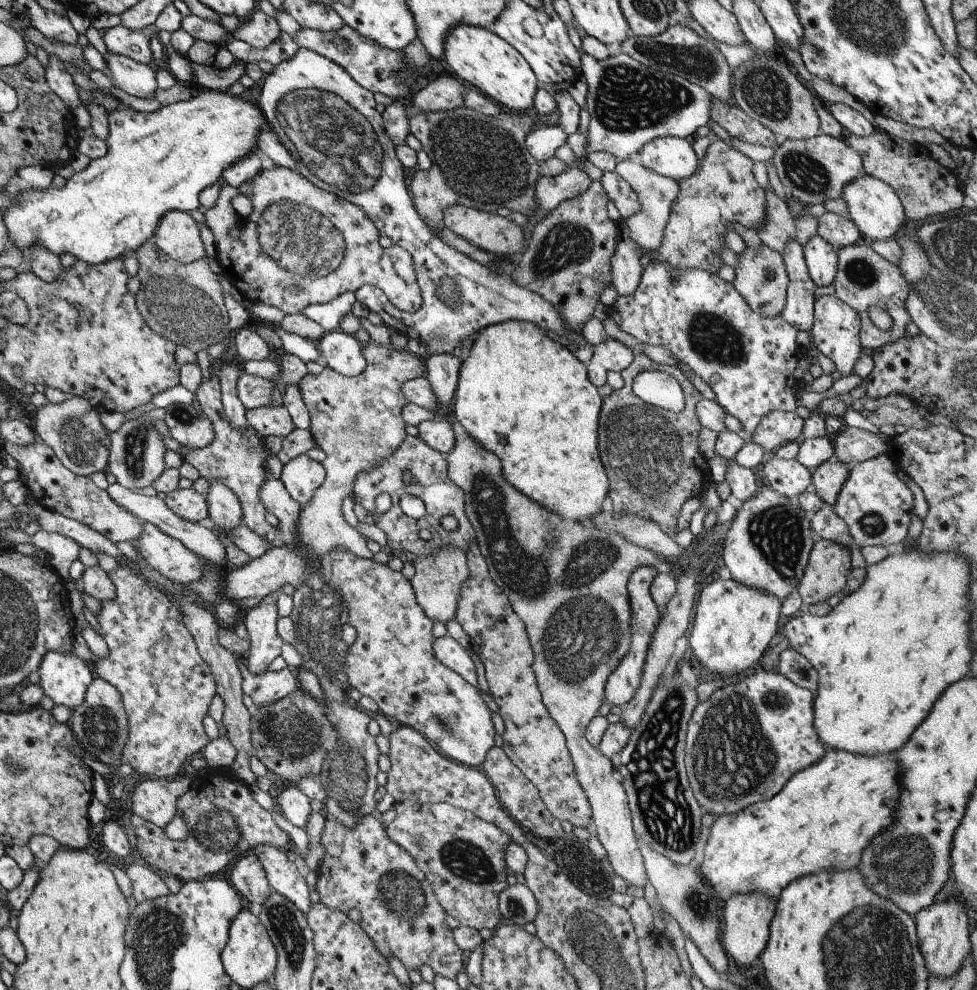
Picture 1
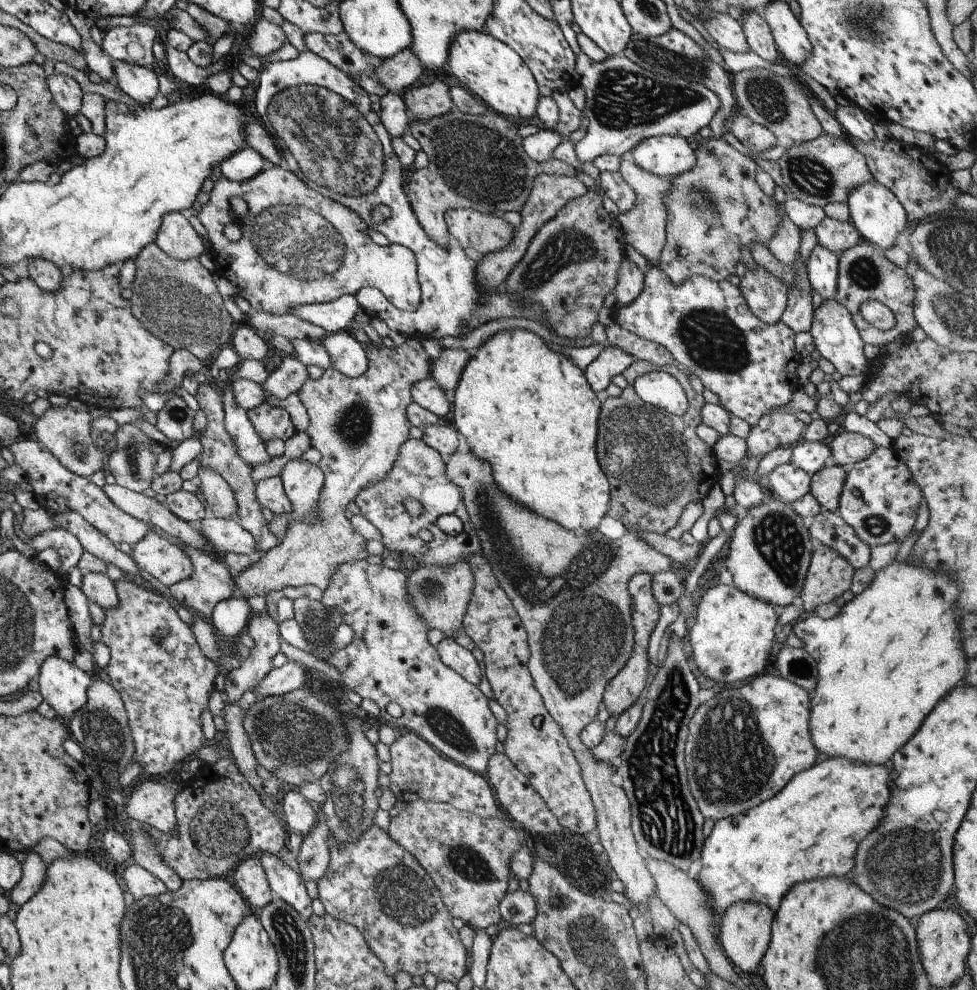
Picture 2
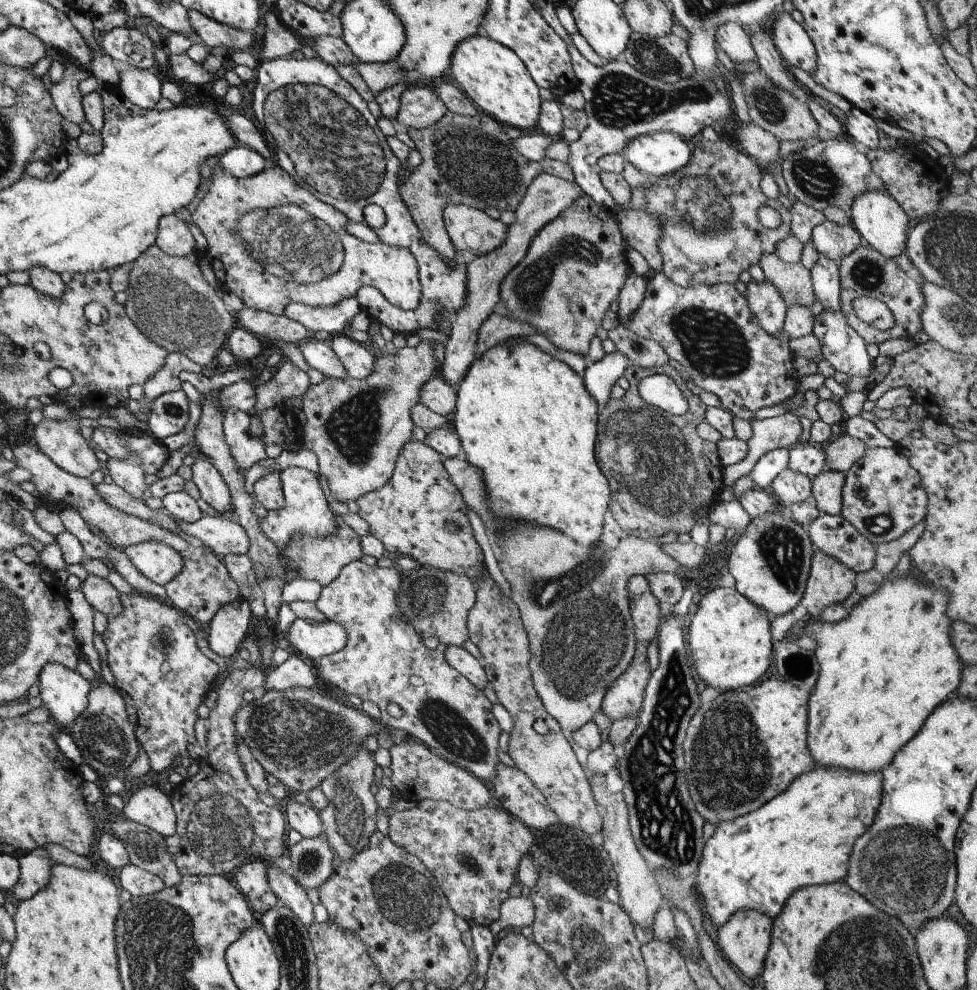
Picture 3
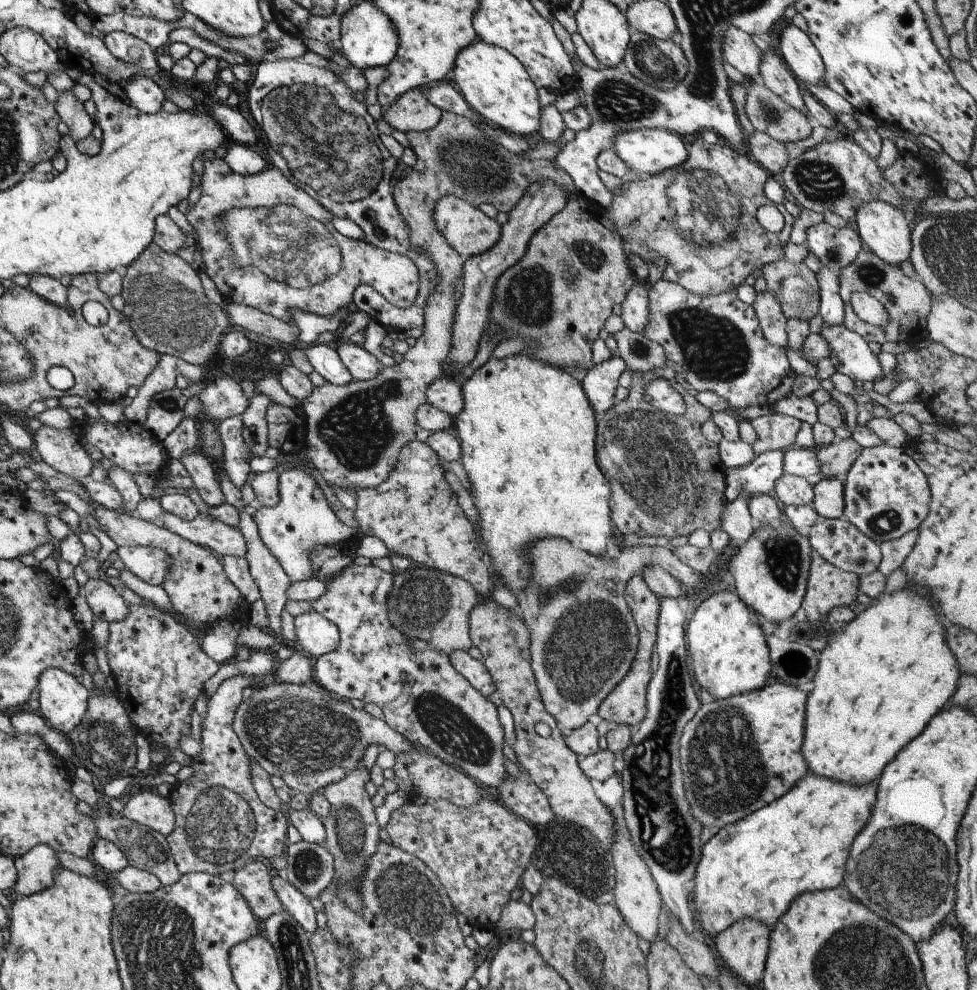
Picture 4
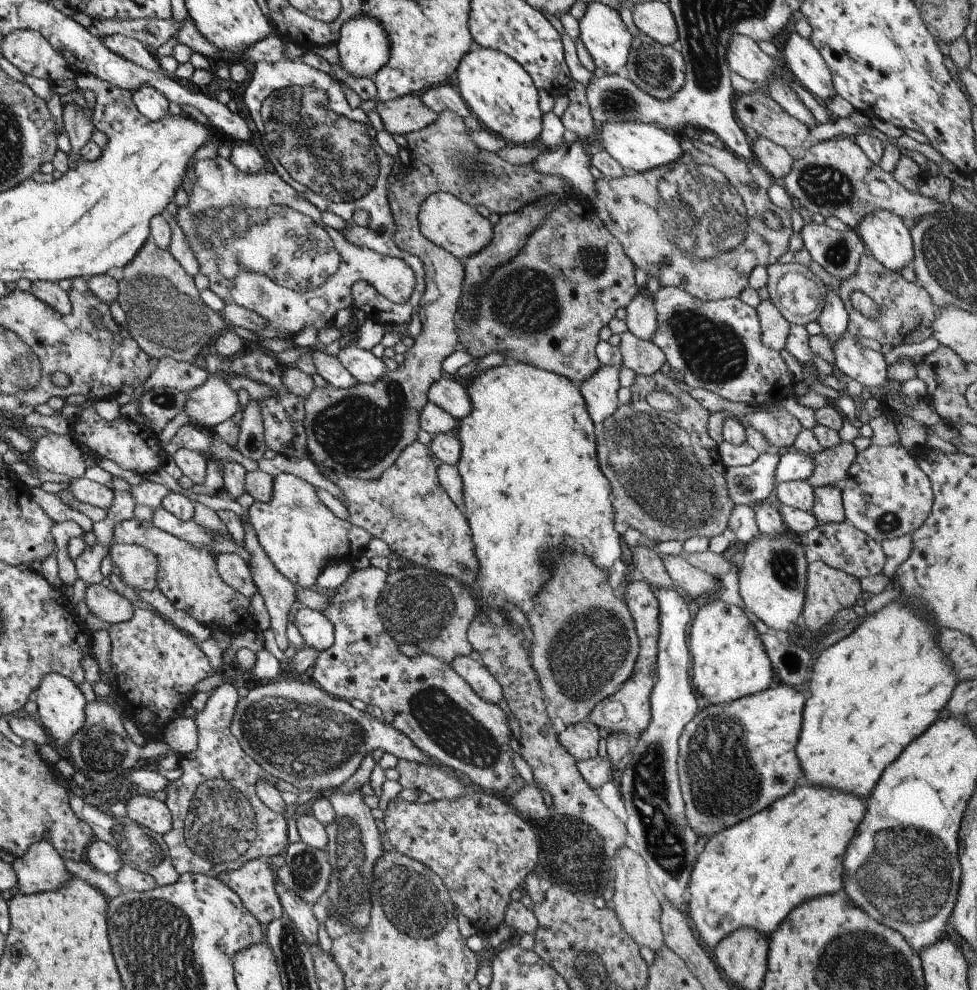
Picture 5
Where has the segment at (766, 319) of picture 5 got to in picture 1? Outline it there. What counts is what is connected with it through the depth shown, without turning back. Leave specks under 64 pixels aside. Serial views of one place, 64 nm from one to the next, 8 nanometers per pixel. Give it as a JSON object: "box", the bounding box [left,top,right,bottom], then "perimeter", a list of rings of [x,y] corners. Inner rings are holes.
{"box":[731,244,788,318],"perimeter":[[[761,244],[759,250],[744,246],[742,254],[735,254],[736,266],[733,268],[734,279],[731,284],[733,288],[743,297],[747,306],[763,318],[773,318],[783,310],[786,301],[786,286],[788,278],[782,261],[782,257],[773,252],[769,246]]]}

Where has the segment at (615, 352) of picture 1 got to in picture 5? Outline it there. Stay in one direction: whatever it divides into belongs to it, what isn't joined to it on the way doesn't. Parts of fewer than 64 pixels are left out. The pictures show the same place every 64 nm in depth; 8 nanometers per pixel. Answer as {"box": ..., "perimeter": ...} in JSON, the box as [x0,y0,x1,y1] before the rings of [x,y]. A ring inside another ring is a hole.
{"box":[578,366,620,427],"perimeter":[[[600,366],[578,389],[587,415],[595,427],[601,425],[619,406],[616,398],[617,390],[620,388],[618,368]]]}

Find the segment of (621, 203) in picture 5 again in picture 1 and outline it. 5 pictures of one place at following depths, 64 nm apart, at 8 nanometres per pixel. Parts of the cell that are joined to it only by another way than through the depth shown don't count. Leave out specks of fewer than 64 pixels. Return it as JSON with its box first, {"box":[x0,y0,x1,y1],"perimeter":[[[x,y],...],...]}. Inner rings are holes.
{"box":[655,139,765,275],"perimeter":[[[721,139],[707,146],[698,166],[699,172],[677,181],[679,190],[671,202],[655,257],[667,262],[671,270],[699,268],[717,275],[722,265],[719,254],[725,234],[733,231],[731,226],[741,224],[756,233],[761,228],[759,224],[765,220],[765,193],[753,176],[753,161]]]}

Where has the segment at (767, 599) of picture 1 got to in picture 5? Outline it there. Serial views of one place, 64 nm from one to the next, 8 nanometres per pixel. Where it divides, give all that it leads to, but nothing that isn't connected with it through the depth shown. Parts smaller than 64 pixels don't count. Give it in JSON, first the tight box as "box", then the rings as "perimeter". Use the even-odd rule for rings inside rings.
{"box":[688,599,773,705],"perimeter":[[[720,599],[701,606],[695,616],[695,619],[693,620],[693,624],[691,624],[691,628],[689,628],[688,644],[689,654],[691,654],[691,682],[693,683],[695,690],[697,690],[701,698],[705,698],[705,701],[707,700],[707,702],[711,703],[711,705],[721,705],[738,700],[742,697],[758,694],[759,692],[762,692],[769,687],[769,684],[771,684],[771,678],[773,676],[773,670],[770,661],[768,660],[766,651],[764,650],[764,646],[760,642],[758,636],[758,632],[756,632],[752,623],[750,623],[746,618],[745,610],[741,610],[735,606],[725,604]]]}

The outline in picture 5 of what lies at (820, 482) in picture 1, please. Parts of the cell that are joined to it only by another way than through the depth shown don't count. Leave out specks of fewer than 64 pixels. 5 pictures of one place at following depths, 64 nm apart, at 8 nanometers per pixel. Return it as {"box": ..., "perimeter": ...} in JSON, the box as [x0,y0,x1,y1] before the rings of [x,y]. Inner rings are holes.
{"box":[811,487,845,524],"perimeter":[[[818,487],[812,492],[814,500],[811,513],[817,524],[839,523],[845,520],[839,488]]]}

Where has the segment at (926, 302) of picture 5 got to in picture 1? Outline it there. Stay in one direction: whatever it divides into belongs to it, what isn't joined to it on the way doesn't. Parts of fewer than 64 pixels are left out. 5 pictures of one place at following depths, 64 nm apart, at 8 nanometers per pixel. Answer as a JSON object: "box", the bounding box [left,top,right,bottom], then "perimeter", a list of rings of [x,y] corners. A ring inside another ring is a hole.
{"box":[833,239,910,350],"perimeter":[[[860,239],[855,244],[843,246],[836,249],[837,270],[833,280],[834,295],[842,298],[845,302],[857,312],[861,320],[861,328],[859,332],[861,350],[875,349],[887,342],[893,342],[897,338],[901,338],[905,334],[905,326],[910,322],[907,312],[905,312],[905,298],[907,298],[907,282],[905,278],[899,274],[897,266],[887,262],[881,258],[876,252],[869,248],[869,243],[864,239]],[[877,306],[881,310],[885,310],[891,318],[892,327],[883,332],[879,330],[869,320],[867,316],[867,308]]]}

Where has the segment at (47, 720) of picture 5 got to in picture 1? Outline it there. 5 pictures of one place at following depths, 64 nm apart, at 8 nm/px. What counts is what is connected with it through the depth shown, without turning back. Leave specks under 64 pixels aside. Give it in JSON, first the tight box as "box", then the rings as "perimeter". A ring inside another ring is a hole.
{"box":[38,652,94,711],"perimeter":[[[46,652],[38,671],[38,685],[44,696],[70,711],[83,702],[86,688],[94,677],[90,663],[73,652]]]}

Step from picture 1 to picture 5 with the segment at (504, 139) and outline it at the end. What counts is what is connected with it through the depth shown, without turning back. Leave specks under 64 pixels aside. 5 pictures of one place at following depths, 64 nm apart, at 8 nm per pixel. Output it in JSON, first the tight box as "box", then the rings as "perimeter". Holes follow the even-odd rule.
{"box":[303,111,573,480],"perimeter":[[[450,111],[437,114],[436,120],[426,128],[408,133],[404,136],[406,149],[410,154],[408,171],[401,180],[395,180],[388,186],[386,202],[392,215],[394,232],[392,242],[398,250],[406,251],[417,258],[424,267],[424,290],[418,303],[421,332],[417,334],[413,346],[404,353],[404,360],[396,370],[387,371],[374,384],[356,383],[351,389],[337,389],[327,385],[317,388],[303,398],[304,404],[304,434],[308,448],[309,460],[317,466],[323,466],[329,473],[347,475],[348,478],[376,480],[393,465],[403,448],[416,442],[417,432],[420,430],[417,422],[420,411],[428,402],[426,393],[429,386],[444,376],[441,364],[455,350],[458,349],[454,315],[459,308],[463,294],[464,268],[463,261],[454,258],[445,250],[428,242],[420,234],[416,215],[420,205],[432,193],[442,191],[457,198],[468,206],[483,206],[490,214],[499,216],[515,210],[519,211],[526,204],[539,200],[542,196],[557,195],[560,199],[572,197],[573,190],[563,186],[560,177],[535,173],[529,165],[511,165],[495,156],[493,151],[478,150],[472,139],[468,138],[471,122],[461,119]]]}

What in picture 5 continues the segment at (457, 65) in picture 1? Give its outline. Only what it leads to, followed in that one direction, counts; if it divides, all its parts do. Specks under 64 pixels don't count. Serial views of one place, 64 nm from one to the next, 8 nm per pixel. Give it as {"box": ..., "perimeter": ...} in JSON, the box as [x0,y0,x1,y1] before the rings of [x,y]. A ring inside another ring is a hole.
{"box":[455,47,542,145],"perimeter":[[[479,47],[465,54],[455,72],[456,88],[471,113],[471,123],[485,126],[510,145],[529,145],[537,141],[542,128],[537,88],[525,70],[497,50]]]}

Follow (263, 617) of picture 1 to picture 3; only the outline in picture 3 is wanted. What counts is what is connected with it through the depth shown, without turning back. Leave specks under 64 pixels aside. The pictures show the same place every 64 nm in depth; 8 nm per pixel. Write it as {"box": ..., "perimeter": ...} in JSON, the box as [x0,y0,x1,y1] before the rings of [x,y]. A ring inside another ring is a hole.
{"box":[163,621,288,877],"perimeter":[[[266,621],[259,622],[255,628],[249,630],[249,634],[253,636],[257,643],[263,664],[255,666],[255,668],[231,670],[221,682],[221,686],[215,688],[217,700],[215,700],[215,706],[209,710],[209,716],[205,721],[206,733],[204,736],[207,743],[207,754],[205,754],[205,758],[197,760],[198,770],[196,775],[188,777],[185,781],[177,781],[177,786],[171,790],[171,803],[176,816],[176,827],[175,832],[168,837],[163,837],[163,840],[165,840],[165,850],[169,851],[169,856],[173,858],[173,864],[177,867],[181,877],[223,876],[227,872],[243,866],[247,860],[261,859],[264,862],[268,862],[273,858],[286,854],[288,847],[286,844],[288,827],[281,807],[268,807],[259,800],[255,789],[249,784],[245,770],[243,770],[243,766],[239,762],[239,756],[235,752],[235,746],[237,746],[235,740],[237,740],[238,734],[235,730],[233,719],[237,709],[244,703],[241,694],[248,689],[255,692],[260,691],[264,682],[264,673],[271,666],[271,655],[273,650],[275,650],[274,644],[277,638],[274,627]],[[199,804],[201,804],[201,814],[205,816],[201,830],[209,830],[207,834],[203,832],[201,844],[199,844]]]}

